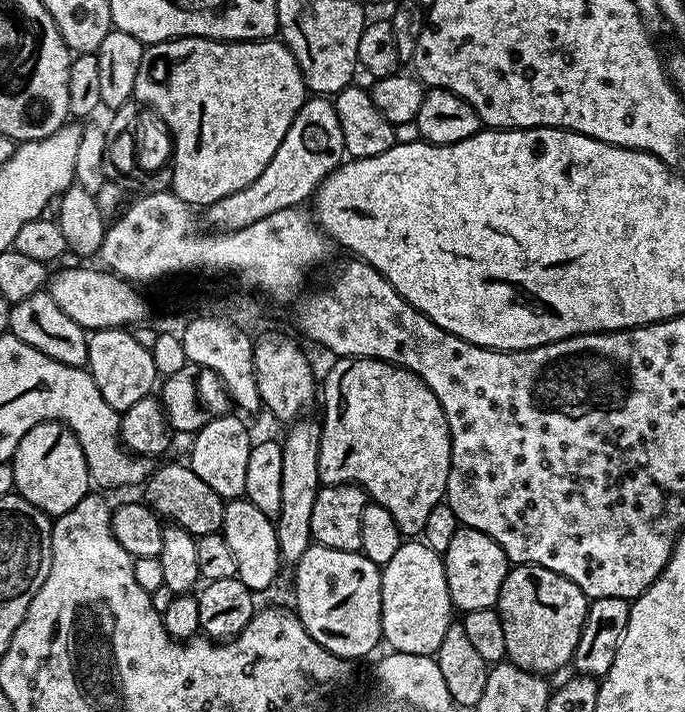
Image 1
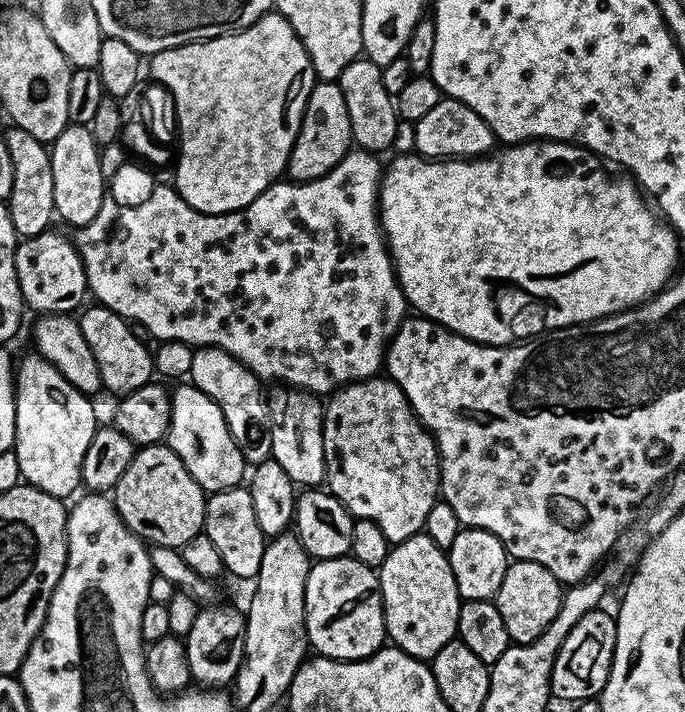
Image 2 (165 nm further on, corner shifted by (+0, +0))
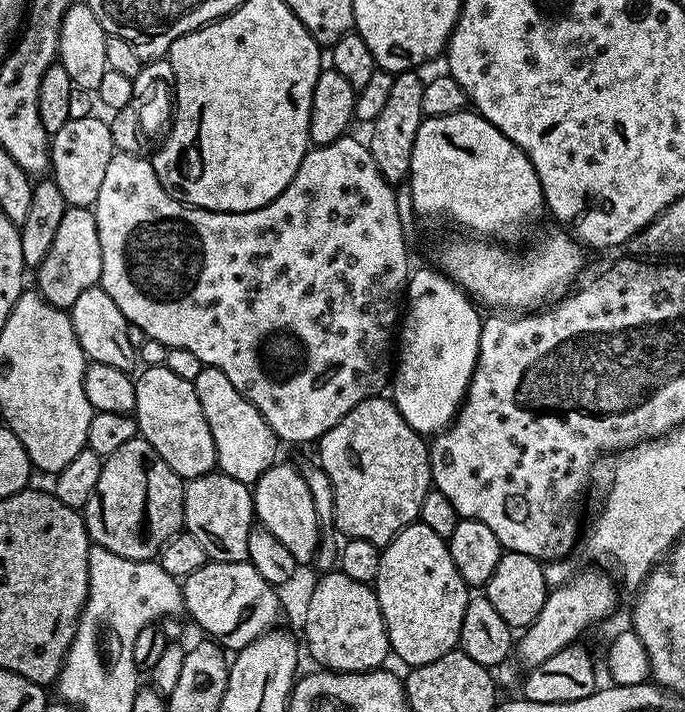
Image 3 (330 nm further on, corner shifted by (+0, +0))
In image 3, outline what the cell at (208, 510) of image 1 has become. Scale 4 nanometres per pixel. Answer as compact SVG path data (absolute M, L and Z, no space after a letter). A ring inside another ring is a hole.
M142 438L122 442L114 454L103 457L102 474L98 474L98 486L82 510L84 525L88 531L89 541L97 548L110 550L118 558L131 560L151 560L168 541L175 538L184 528L184 485L185 481Z

